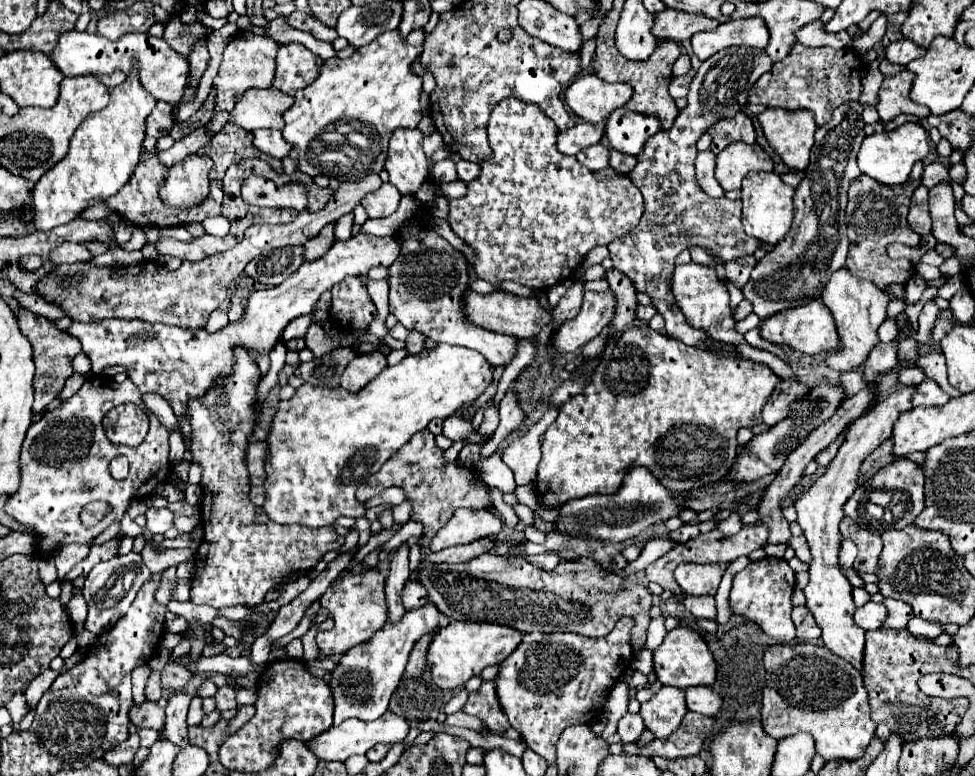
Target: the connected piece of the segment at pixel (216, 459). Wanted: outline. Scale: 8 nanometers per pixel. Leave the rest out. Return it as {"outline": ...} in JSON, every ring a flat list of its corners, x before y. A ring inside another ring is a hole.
{"outline":[[240,350,240,354,236,354,236,370,232,374,232,378,228,378,228,382,224,382,224,386,218,386,216,390,210,390,202,400,196,400,196,402,190,402,188,406,188,414,192,414,190,418,190,426,192,426,192,456,194,456,194,462,200,462,202,468,204,468,204,474,202,474,202,490,204,490,204,498,202,498,202,526,204,526,204,540,194,556,194,562,196,562,196,572,194,572,194,578,192,578,192,590,190,590,190,600,194,604,208,604,216,610,220,608,228,608,228,606,258,606,264,602,264,596,268,590,276,588,276,586,284,586,288,582,294,582,298,580,300,576,308,574,322,558,324,552,328,550,340,550,342,544,344,544,344,538,340,538,332,526,324,526,320,530,314,530,314,528,308,528,308,526,282,526,282,524,276,524,272,520,268,520,266,516,260,516,260,508,254,506,250,500,248,500,248,492,250,492,250,486,248,486,248,474,244,470,244,446,248,446,248,436,252,434,254,430,254,422,256,422,256,410,254,410,254,402,256,402,256,386,260,382,260,370,258,370,258,364,252,362,248,358,248,354,244,354,244,350]]}

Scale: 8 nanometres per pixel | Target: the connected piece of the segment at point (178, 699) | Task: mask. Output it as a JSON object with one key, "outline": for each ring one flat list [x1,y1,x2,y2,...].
{"outline":[[176,692,166,706,166,724,160,730,162,738,184,748,188,744,188,724,186,724,186,712,190,706,190,696]]}

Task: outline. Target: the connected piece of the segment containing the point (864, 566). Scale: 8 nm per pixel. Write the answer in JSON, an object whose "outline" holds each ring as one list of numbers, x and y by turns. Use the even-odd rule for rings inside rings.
{"outline":[[842,518,840,522,842,536,852,540,858,546,858,556,854,560,854,568,862,572,876,572,878,570,878,556,882,550,882,540,878,534,858,528,850,518]]}

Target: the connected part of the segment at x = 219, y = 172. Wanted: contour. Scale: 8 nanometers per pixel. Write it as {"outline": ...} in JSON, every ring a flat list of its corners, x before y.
{"outline":[[228,122,206,146,204,150,200,150,200,154,208,154,212,160,214,160,214,166,210,170,210,178,212,180,222,180,224,178,224,172,228,170,228,166,232,166,234,162,242,162,246,158,260,158,264,162,268,162,278,174,282,174,282,164,280,160,272,158,272,156,266,156,266,154,260,154,260,150,256,150,256,154,238,154,238,146,242,144,242,138,246,136,246,142,248,142,248,130,242,130,240,126]]}

